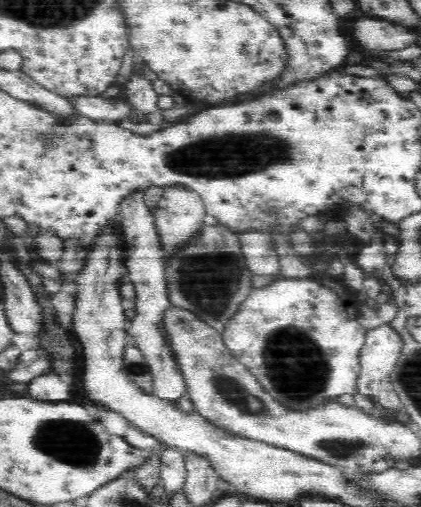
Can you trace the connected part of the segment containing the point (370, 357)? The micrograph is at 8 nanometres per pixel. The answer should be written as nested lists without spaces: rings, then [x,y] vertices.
[[[389,324],[377,326],[377,328],[367,329],[365,332],[365,342],[361,345],[358,359],[360,364],[360,375],[356,382],[355,393],[363,398],[367,398],[372,403],[385,408],[389,412],[402,412],[405,408],[403,400],[393,391],[389,382],[389,375],[397,364],[398,358],[402,355],[402,338],[397,330]]]

